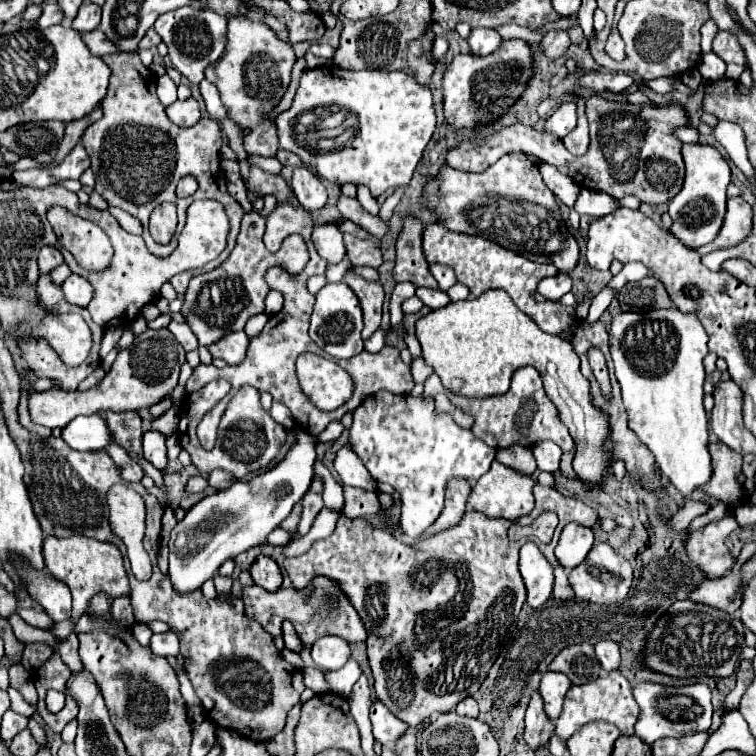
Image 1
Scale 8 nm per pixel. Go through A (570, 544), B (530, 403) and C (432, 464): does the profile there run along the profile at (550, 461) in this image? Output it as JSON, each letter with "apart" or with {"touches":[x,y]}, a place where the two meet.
{"A":"apart","B":{"touches":[550,441]},"C":"apart"}

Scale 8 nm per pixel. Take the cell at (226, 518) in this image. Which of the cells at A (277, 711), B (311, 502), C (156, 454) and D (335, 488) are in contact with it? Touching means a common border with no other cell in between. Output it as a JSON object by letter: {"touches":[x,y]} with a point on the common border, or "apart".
{"A":{"touches":[179,593]},"B":{"touches":[308,490]},"C":"apart","D":{"touches":[313,467]}}

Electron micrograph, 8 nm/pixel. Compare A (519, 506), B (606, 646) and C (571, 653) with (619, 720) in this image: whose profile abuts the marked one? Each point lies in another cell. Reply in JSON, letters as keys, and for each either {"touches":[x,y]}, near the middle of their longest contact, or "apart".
{"A":"apart","B":{"touches":[611,672]},"C":{"touches":[588,681]}}

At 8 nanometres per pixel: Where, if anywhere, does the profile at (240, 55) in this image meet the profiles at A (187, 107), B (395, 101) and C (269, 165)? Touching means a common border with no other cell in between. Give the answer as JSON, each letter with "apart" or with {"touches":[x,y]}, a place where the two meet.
{"A":"apart","B":{"touches":[277,133]},"C":{"touches":[261,156]}}

